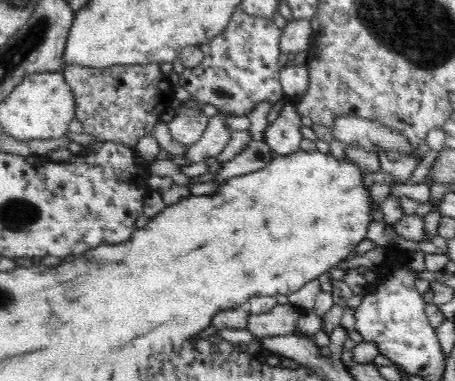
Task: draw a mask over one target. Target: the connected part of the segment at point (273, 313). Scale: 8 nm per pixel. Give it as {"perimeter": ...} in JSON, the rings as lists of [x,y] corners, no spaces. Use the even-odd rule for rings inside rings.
{"perimeter":[[[276,304],[269,312],[253,315],[247,320],[247,329],[253,337],[285,336],[298,332],[298,318],[304,313],[291,304]]]}

